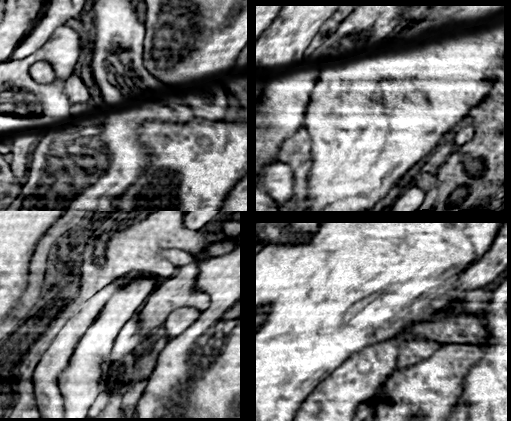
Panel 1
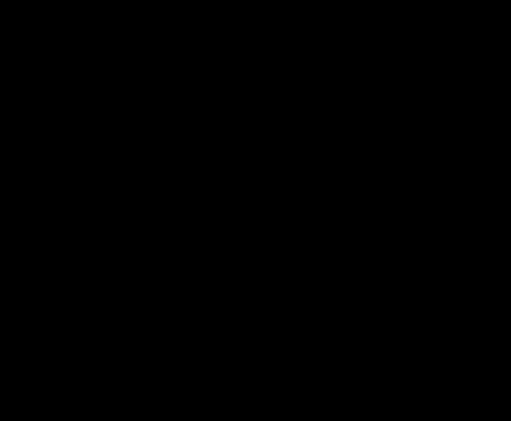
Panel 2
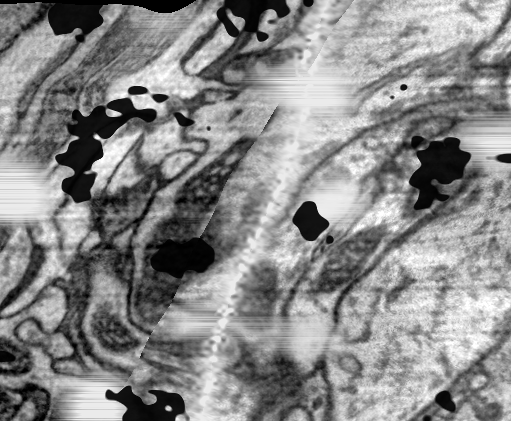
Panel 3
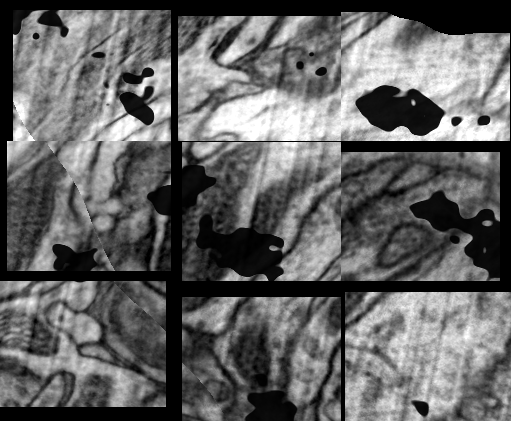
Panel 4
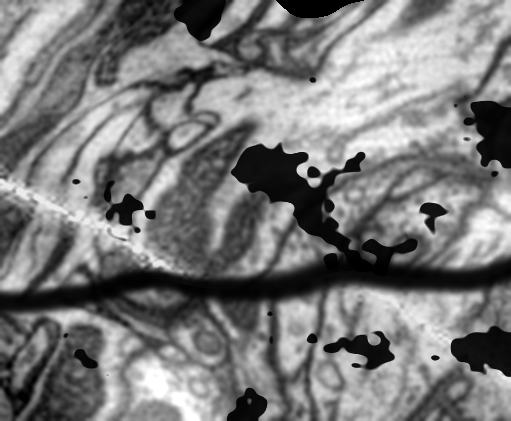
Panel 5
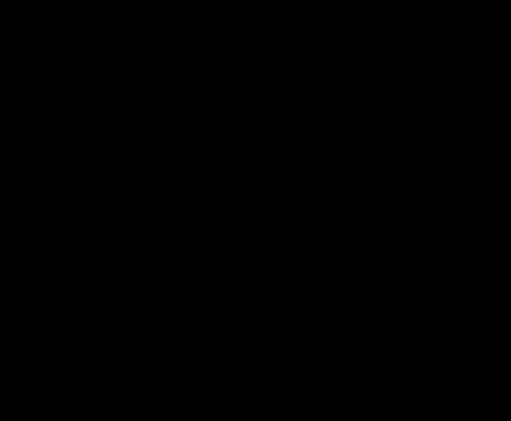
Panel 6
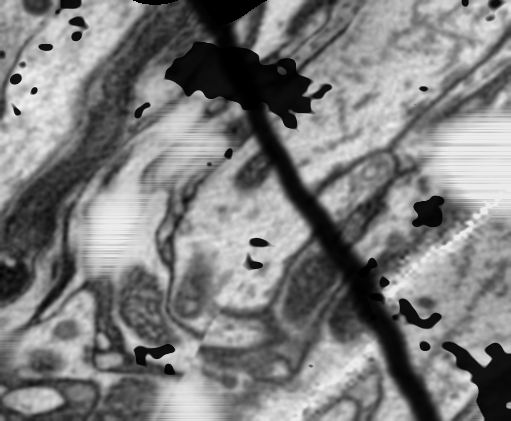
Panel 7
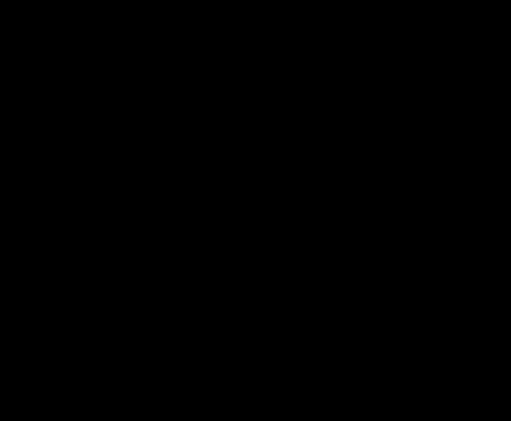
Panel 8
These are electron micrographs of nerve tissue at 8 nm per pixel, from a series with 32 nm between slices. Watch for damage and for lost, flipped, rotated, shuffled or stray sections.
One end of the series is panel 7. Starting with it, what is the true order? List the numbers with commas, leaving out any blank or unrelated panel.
7, 1, 3, 5, 4

